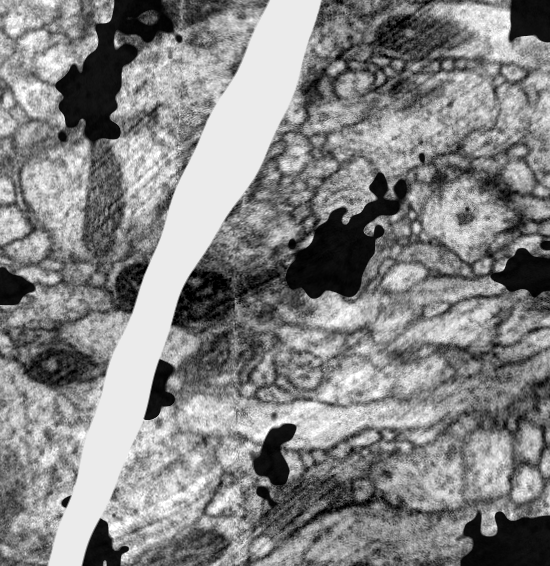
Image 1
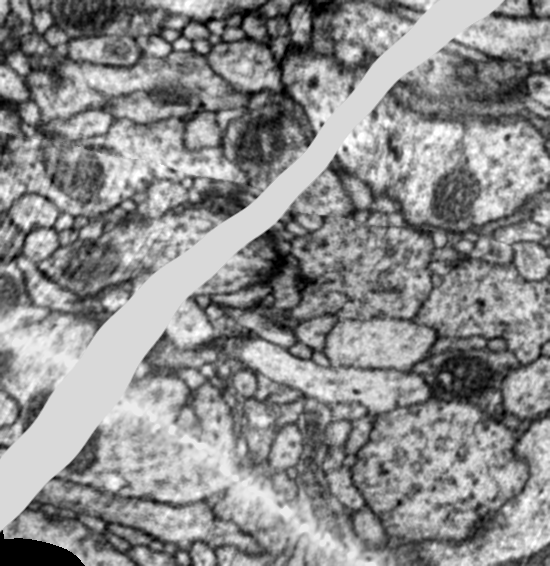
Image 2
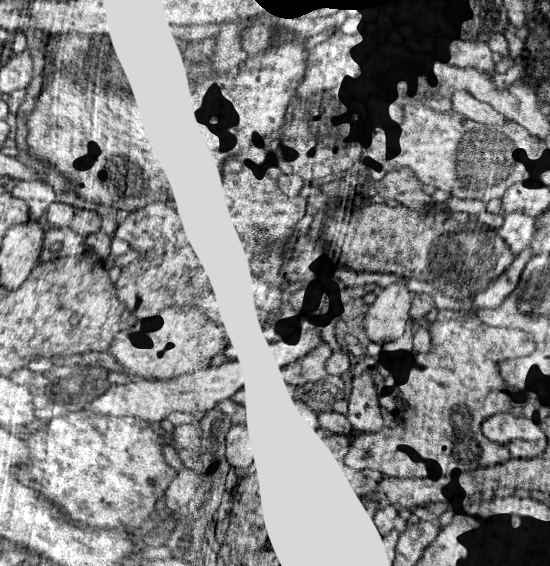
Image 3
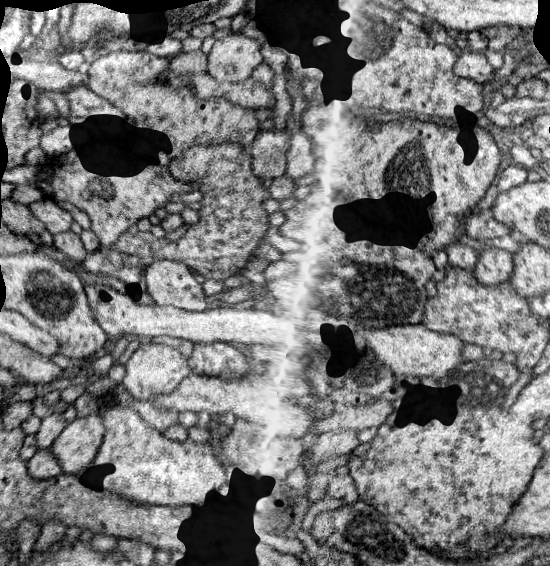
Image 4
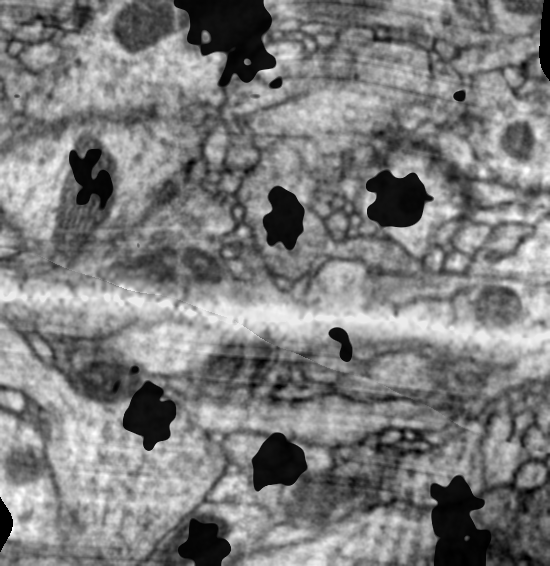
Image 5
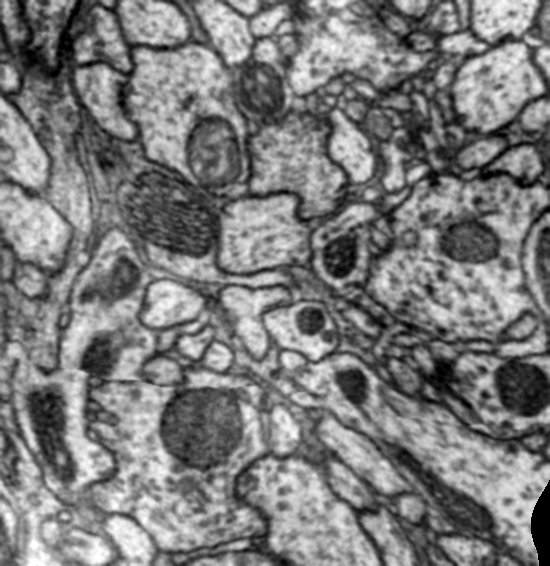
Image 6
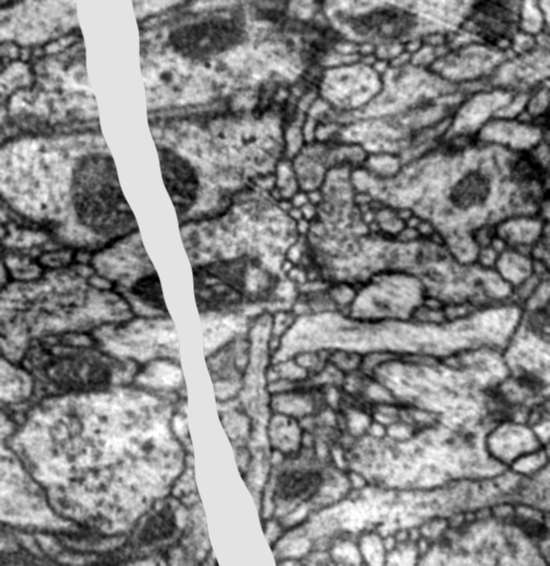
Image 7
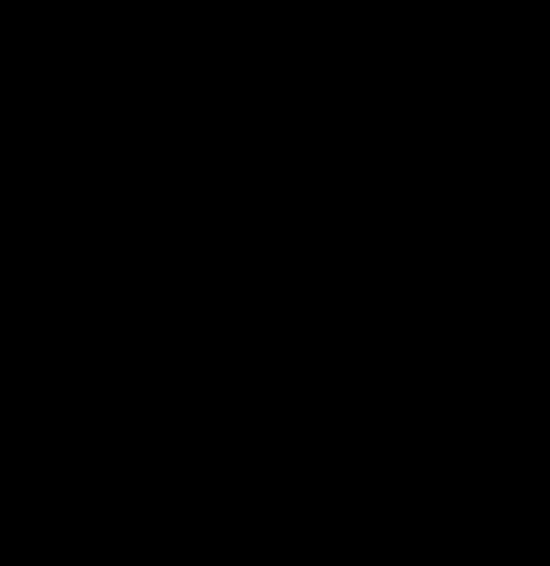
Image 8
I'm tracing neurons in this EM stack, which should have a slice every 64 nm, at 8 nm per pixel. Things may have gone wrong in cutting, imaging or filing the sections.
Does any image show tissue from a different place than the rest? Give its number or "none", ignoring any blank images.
6

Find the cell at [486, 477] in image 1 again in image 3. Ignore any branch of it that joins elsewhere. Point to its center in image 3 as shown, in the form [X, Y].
[501, 429]

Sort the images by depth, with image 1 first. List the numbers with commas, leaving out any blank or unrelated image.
1, 5, 4, 7, 2, 3

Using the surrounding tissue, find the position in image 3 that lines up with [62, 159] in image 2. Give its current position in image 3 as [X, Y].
[491, 154]

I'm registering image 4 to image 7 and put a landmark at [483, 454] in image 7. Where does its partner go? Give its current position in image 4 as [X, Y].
[96, 454]

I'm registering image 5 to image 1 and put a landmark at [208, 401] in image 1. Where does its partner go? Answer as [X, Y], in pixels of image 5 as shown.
[215, 403]

